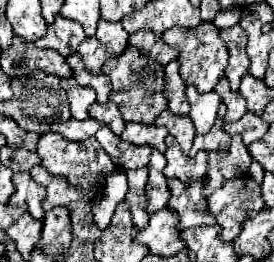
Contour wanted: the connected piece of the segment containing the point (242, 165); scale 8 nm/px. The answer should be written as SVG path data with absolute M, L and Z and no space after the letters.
M233 136L233 142L223 152L207 152L207 182L209 190L205 190L205 196L211 196L213 190L221 188L225 182L245 176L249 170L249 164L253 158L249 156L247 146L243 144L241 136Z

